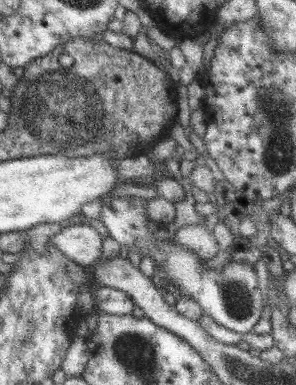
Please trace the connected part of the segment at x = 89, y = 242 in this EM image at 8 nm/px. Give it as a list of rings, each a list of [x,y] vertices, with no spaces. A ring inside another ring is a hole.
[[[72,224],[61,228],[48,240],[74,265],[90,267],[101,254],[103,237],[88,225]]]

